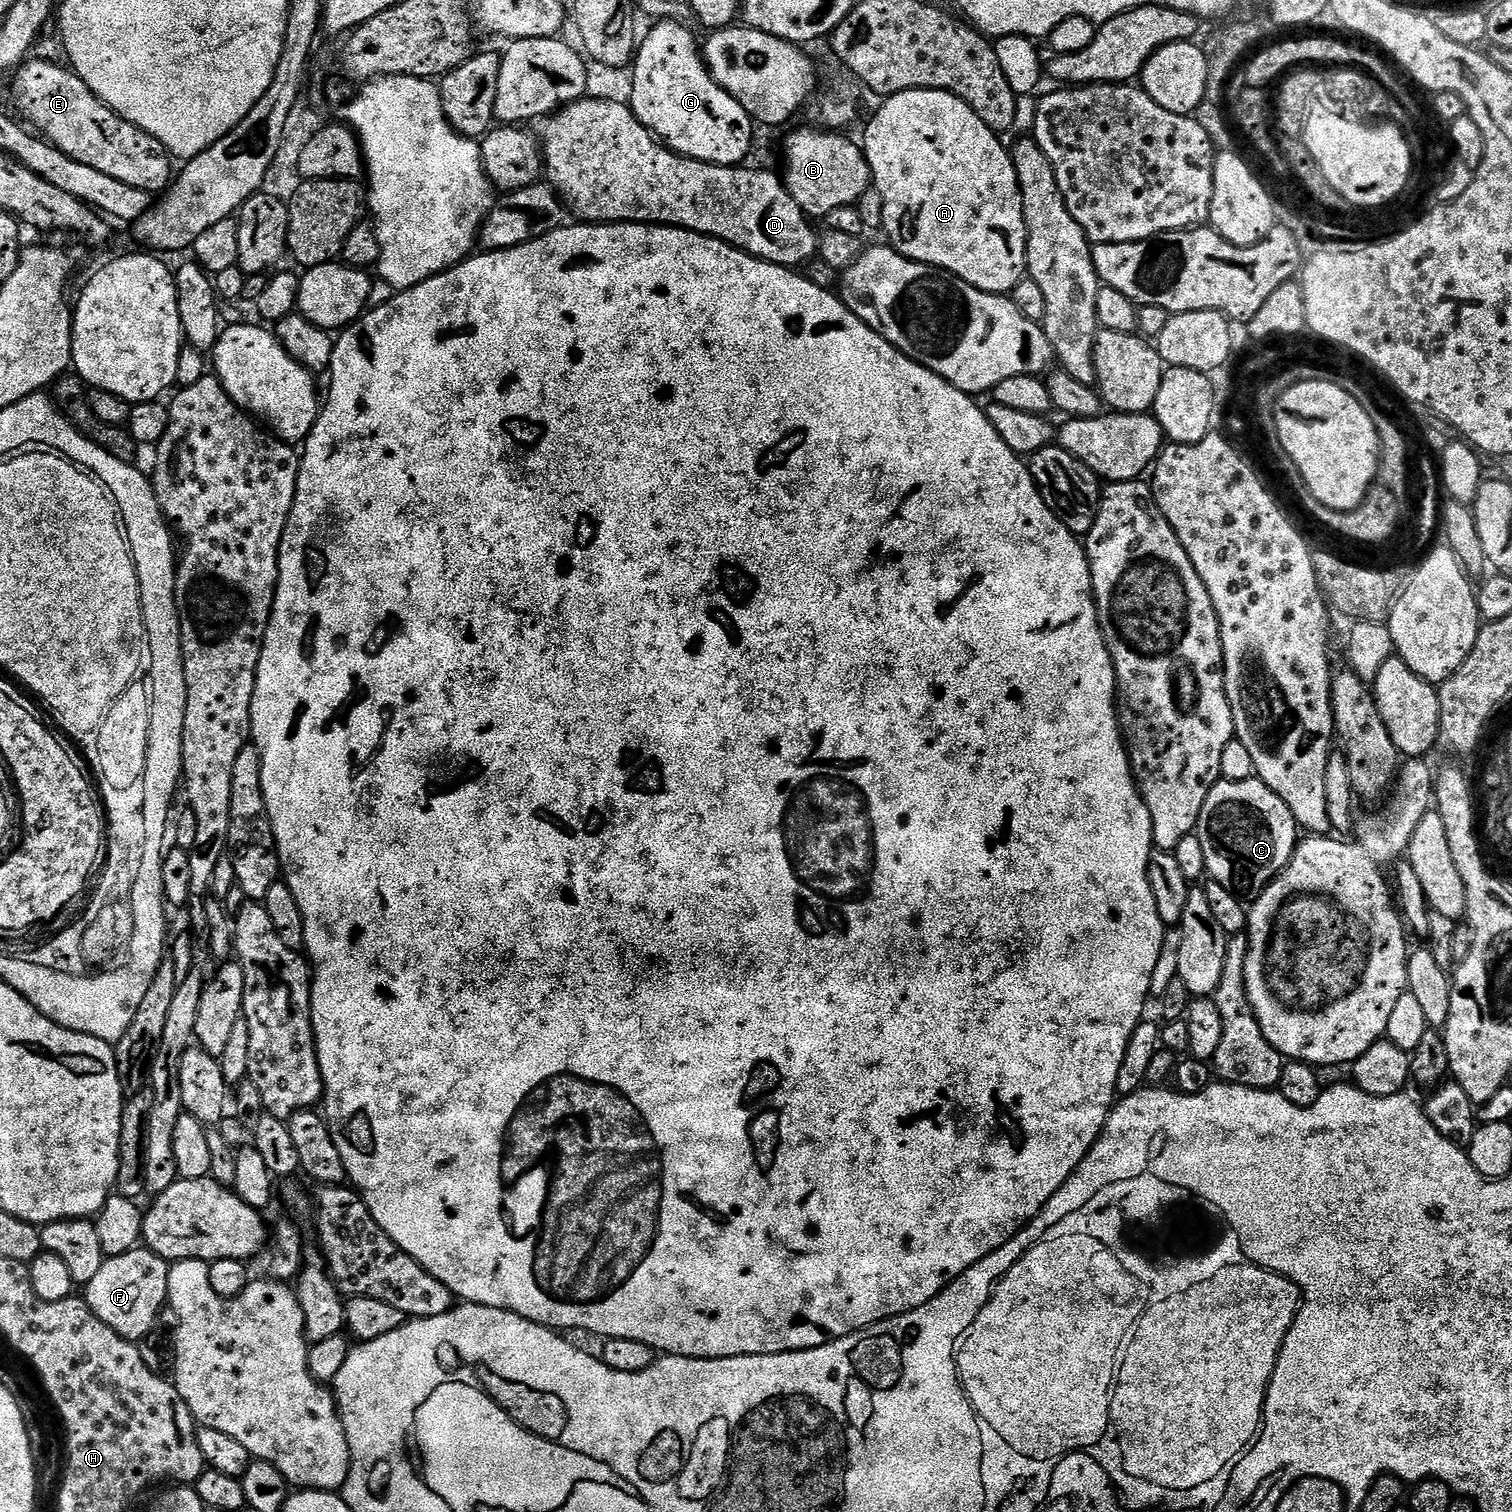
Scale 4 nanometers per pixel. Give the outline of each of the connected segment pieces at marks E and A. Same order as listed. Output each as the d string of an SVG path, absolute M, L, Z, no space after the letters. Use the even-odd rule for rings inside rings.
M32 58L15 69L11 77L12 100L25 116L23 119L49 144L62 150L62 154L74 158L74 162L94 166L94 170L102 170L102 174L110 174L110 178L118 178L126 186L138 186L138 190L153 194L163 193L174 179L174 160L164 145L110 110L71 67L61 64Z
M919 88L918 90L906 90L887 97L884 104L872 116L868 129L864 132L862 147L864 157L868 159L868 165L872 171L872 184L882 194L882 206L884 207L883 234L888 235L887 243L902 253L906 258L918 261L919 264L932 264L935 268L943 268L946 272L952 272L958 278L962 278L970 286L974 286L983 292L1011 293L1014 286L1018 286L1020 280L1025 279L1026 265L1026 222L1022 210L1022 198L1018 186L1018 174L1014 170L1012 153L1006 147L999 135L974 114L974 110L962 98L958 98L949 92L939 92L933 88Z

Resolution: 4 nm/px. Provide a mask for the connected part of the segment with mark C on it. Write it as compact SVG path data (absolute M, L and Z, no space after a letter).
M1253 778L1250 780L1226 780L1221 779L1212 785L1212 789L1206 794L1206 802L1202 802L1202 812L1198 814L1198 822L1196 823L1196 831L1194 835L1198 838L1198 842L1202 842L1202 854L1206 854L1206 873L1215 883L1225 886L1231 886L1237 893L1245 894L1252 887L1263 885L1265 882L1275 878L1275 876L1283 870L1288 864L1296 845L1298 843L1298 825L1294 814L1290 810L1290 806L1286 806L1286 802L1282 802L1282 798L1278 798L1278 794L1274 794L1274 790L1270 790L1259 780Z

